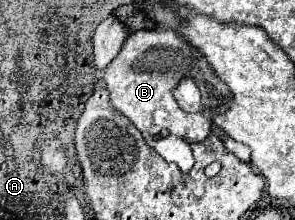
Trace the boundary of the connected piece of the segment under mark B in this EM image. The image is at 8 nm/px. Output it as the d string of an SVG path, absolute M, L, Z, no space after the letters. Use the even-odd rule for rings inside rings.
M138 30L130 34L120 54L104 70L104 80L114 108L140 128L148 146L152 146L166 162L178 164L182 172L188 172L194 166L190 144L202 142L212 134L210 118L218 112L218 108L222 112L222 108L230 102L230 90L222 78L216 76L192 44L184 42L172 30ZM150 52L162 52L162 68L150 68ZM166 60L170 60L170 68L166 68ZM184 74L194 78L202 92L202 110L196 114L184 112L174 98L174 90ZM164 130L170 134L164 134Z

